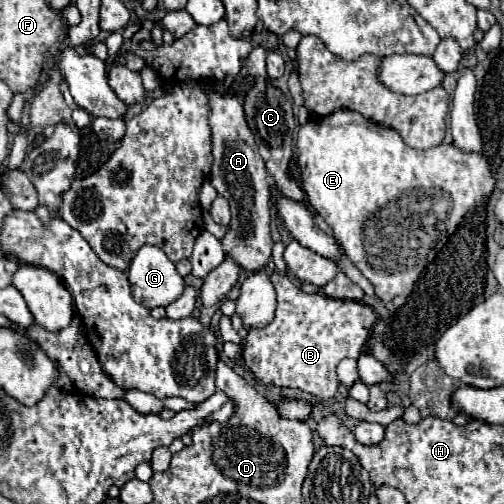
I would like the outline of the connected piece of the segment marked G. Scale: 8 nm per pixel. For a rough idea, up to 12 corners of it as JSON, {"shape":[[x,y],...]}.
{"shape":[[137,250],[127,276],[133,298],[165,308],[185,280],[163,250]]}

